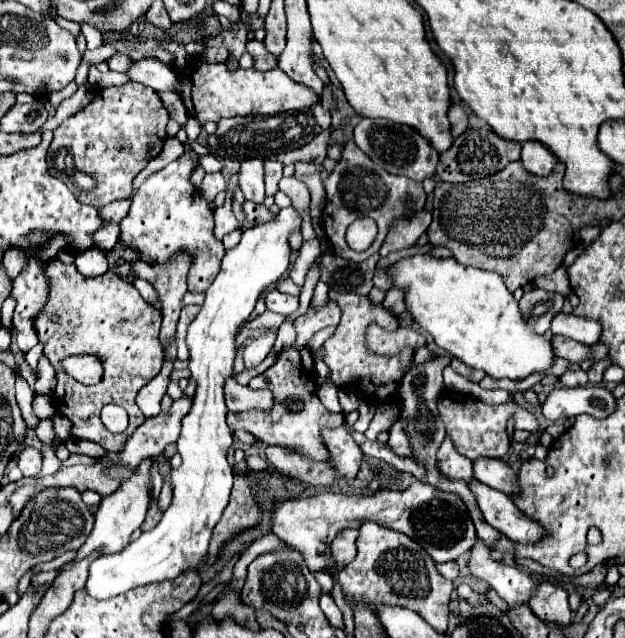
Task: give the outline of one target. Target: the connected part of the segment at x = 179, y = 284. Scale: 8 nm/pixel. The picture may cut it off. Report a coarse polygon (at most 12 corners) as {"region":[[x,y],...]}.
{"region":[[188,258],[150,266],[130,262],[148,280],[162,312],[160,344],[174,340],[186,294]]}

